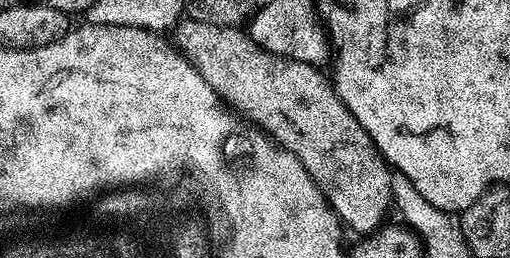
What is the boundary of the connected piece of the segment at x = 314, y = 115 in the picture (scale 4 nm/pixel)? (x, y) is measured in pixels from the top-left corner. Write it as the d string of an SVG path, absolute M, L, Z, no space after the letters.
M186 19L184 22L177 25L175 35L177 35L177 40L175 39L176 47L180 48L181 51L192 60L193 64L196 65L199 72L203 74L207 86L211 86L213 91L216 92L226 104L236 109L248 123L260 128L274 144L287 149L288 152L295 154L299 158L299 162L305 167L307 174L311 174L311 178L319 186L319 190L325 195L327 202L335 210L335 214L340 218L342 225L344 225L350 233L353 231L363 232L361 234L373 234L386 223L385 215L388 214L389 208L391 212L391 209L394 207L393 191L391 190L393 172L389 165L386 164L384 158L381 157L381 151L377 149L375 142L371 142L367 130L363 130L363 126L359 126L355 114L351 114L351 110L347 110L347 106L343 106L343 102L338 98L335 89L333 89L332 79L330 79L326 73L324 76L324 74L321 73L322 69L320 67L304 64L298 60L288 60L282 56L271 54L258 46L250 36L237 26L224 28L223 26L215 26L214 24L208 24L207 22Z

